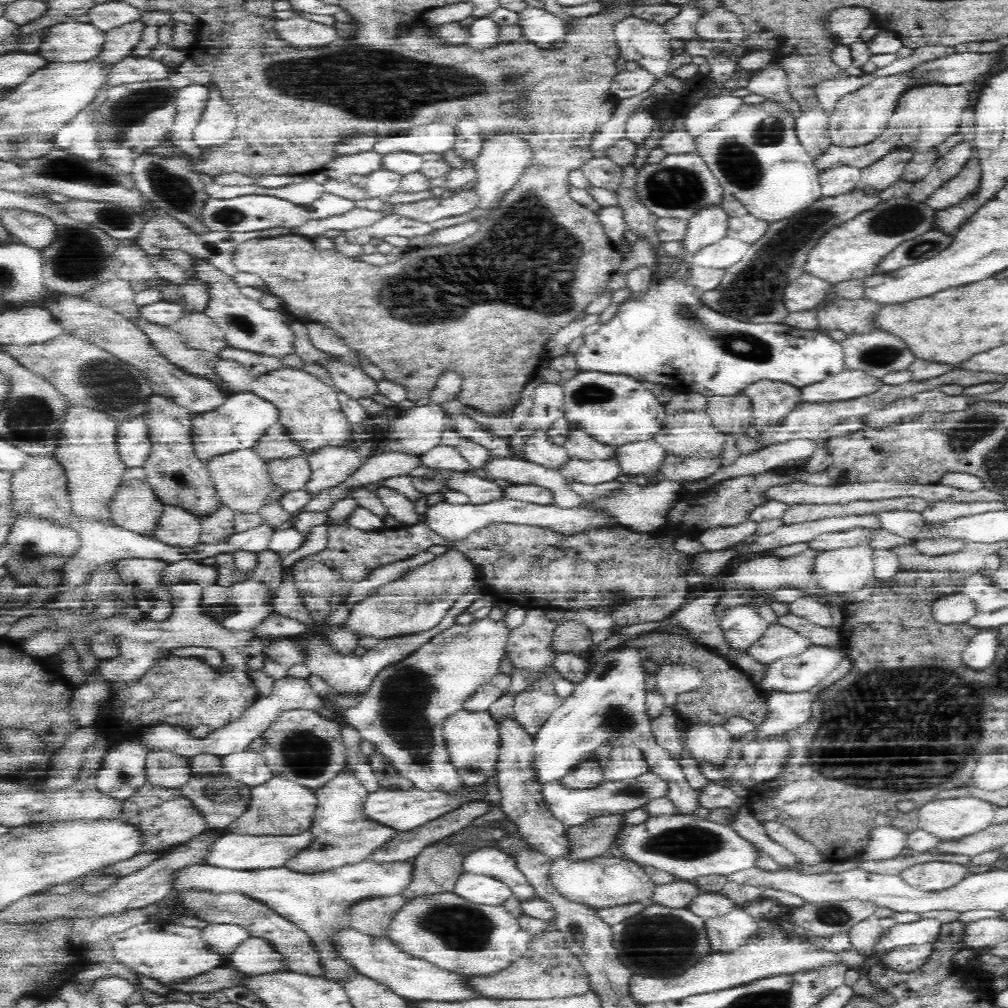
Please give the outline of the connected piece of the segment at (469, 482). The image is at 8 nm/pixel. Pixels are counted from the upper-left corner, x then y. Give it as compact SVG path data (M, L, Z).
M416 467L410 470L407 477L420 477L422 474L443 474L449 478L449 488L464 492L469 502L474 505L488 504L506 497L505 489L496 484L495 480L490 481L483 478L476 478L472 475L464 475L454 471L436 471Z

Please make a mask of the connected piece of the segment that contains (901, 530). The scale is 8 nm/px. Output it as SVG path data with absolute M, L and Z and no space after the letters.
M876 510L876 512L870 512L870 515L878 519L881 528L886 528L906 538L917 539L922 532L921 526L924 525L921 512Z

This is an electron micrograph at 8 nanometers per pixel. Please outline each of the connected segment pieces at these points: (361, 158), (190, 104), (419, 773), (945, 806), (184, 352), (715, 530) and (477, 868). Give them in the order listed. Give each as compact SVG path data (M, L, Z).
M372 150L342 155L336 157L328 166L332 166L326 172L328 178L346 179L351 174L364 174L366 176L366 174L372 174L372 172L383 168L384 154Z
M196 82L182 86L177 96L178 116L167 134L174 146L192 158L199 158L201 155L202 148L195 144L193 130L208 102L209 92L208 87Z
M489 617L474 619L468 624L454 623L433 636L407 659L383 668L373 678L361 703L345 714L347 723L359 731L362 740L373 742L378 752L415 790L440 791L454 800L467 799L469 786L460 779L458 770L452 765L443 739L443 726L451 714L463 709L464 700L470 694L499 673L498 666L504 658L511 630L505 617L502 620L492 620Z
M972 796L930 800L918 810L918 815L922 816L917 823L920 829L938 838L958 838L993 826L996 806Z
M122 302L122 306L118 306L118 304L113 305L112 309L116 312L120 312L122 317L127 318L132 323L136 324L136 327L139 330L142 330L150 340L150 343L154 345L164 358L168 359L168 362L179 369L182 369L184 373L188 373L188 375L192 375L194 377L206 379L214 385L216 385L216 389L225 396L225 398L230 398L232 396L236 396L236 394L242 394L242 392L251 392L249 390L248 385L245 386L228 386L222 378L218 376L216 370L216 364L220 360L219 353L210 353L209 351L201 351L198 349L191 349L189 346L186 346L184 342L181 342L179 339L178 333L172 330L171 326L168 324L162 323L154 323L145 316L143 316L142 310L144 307L138 306L135 302Z
M748 518L744 520L744 522L740 522L740 524L714 526L699 533L697 539L704 545L706 552L710 554L712 552L728 550L728 548L739 541L754 535L757 531L756 524L756 521L752 521Z
M484 847L467 855L463 862L466 873L490 876L510 890L519 901L536 900L537 891L528 883L512 859L496 847Z

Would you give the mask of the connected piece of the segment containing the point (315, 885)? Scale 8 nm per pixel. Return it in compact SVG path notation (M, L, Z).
M372 858L346 865L337 869L315 874L292 872L285 866L262 870L230 870L212 865L196 865L186 869L176 880L174 889L212 889L240 890L258 900L264 901L291 920L310 937L312 950L316 951L318 963L322 967L322 976L344 986L353 976L362 975L359 969L343 956L342 944L337 936L342 931L354 928L351 909L355 904L370 899L386 899L389 896L402 895L412 886L416 878L418 859L390 860L378 862Z

